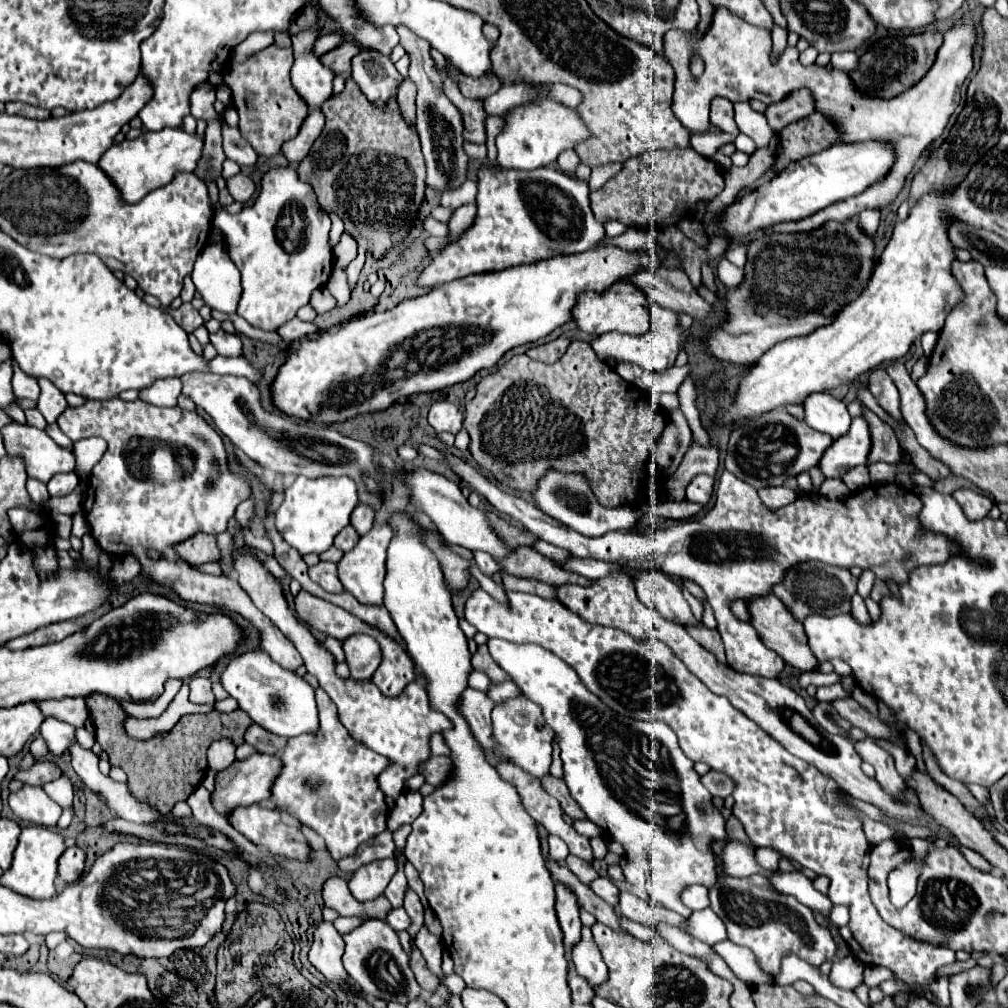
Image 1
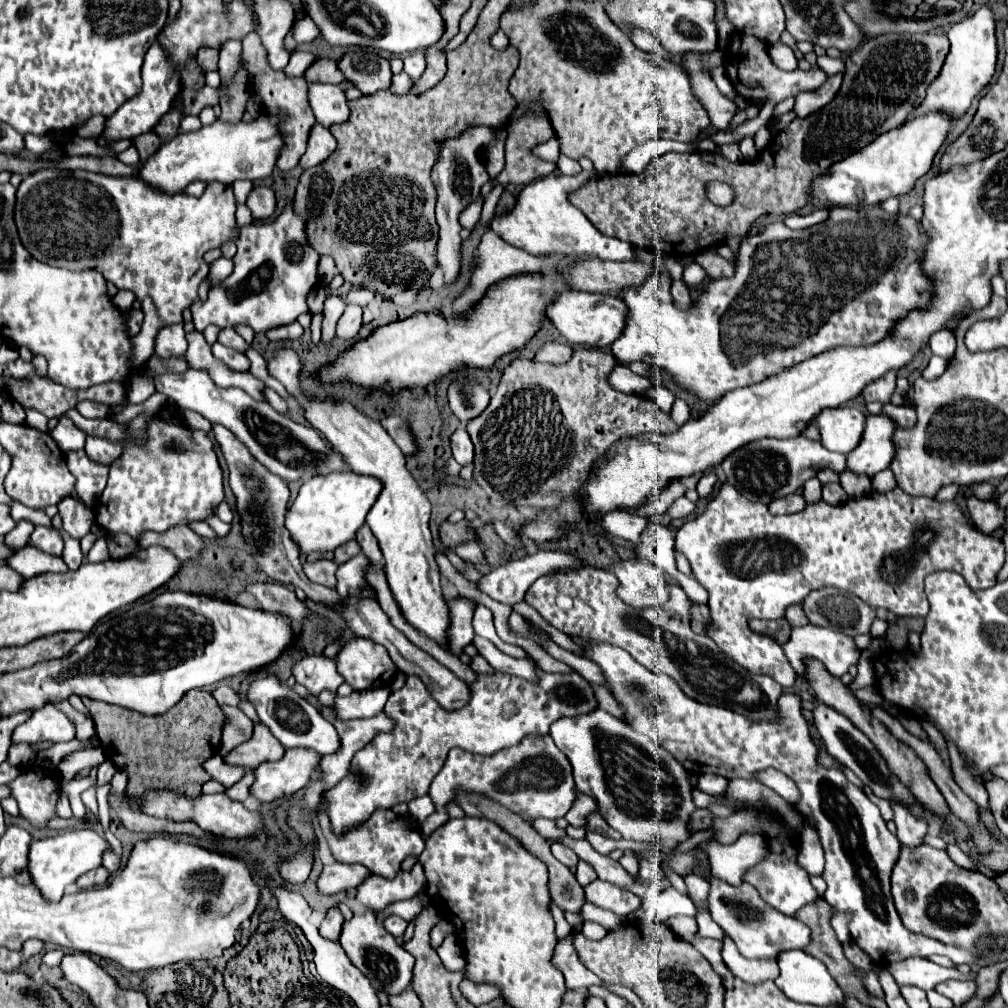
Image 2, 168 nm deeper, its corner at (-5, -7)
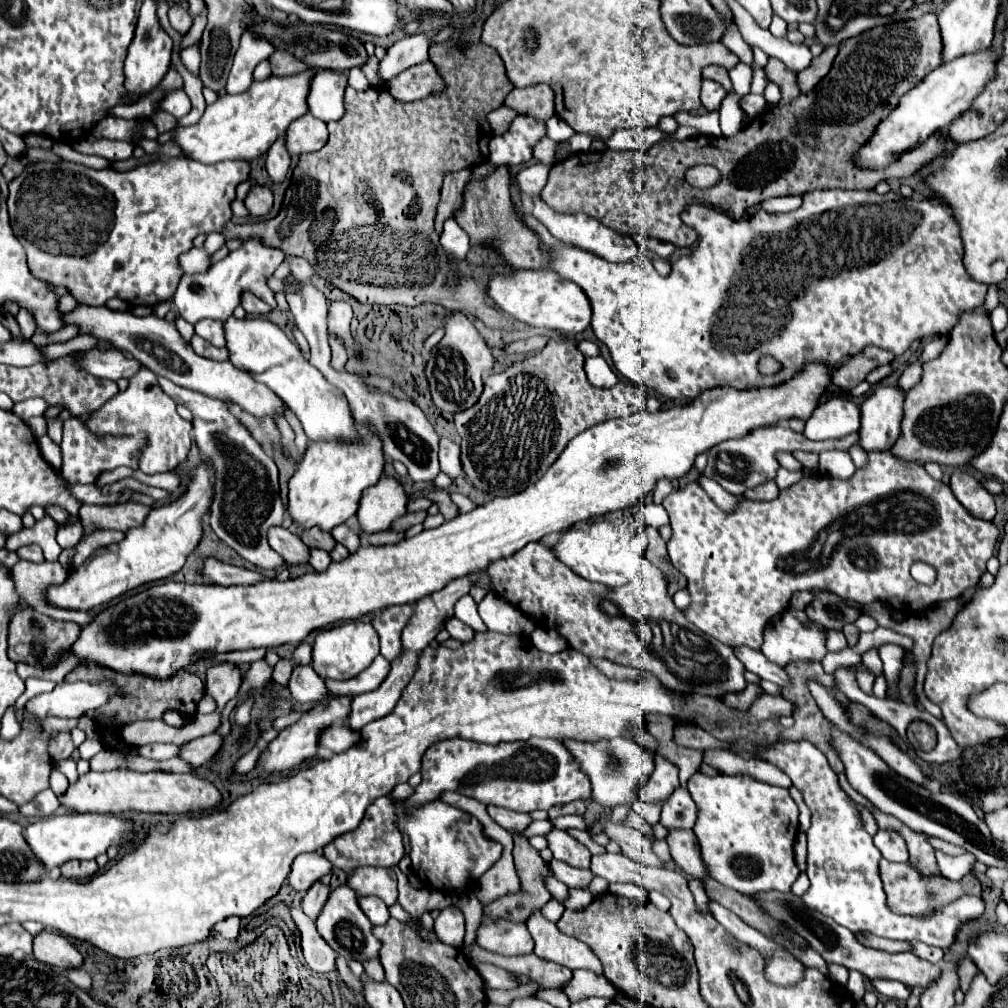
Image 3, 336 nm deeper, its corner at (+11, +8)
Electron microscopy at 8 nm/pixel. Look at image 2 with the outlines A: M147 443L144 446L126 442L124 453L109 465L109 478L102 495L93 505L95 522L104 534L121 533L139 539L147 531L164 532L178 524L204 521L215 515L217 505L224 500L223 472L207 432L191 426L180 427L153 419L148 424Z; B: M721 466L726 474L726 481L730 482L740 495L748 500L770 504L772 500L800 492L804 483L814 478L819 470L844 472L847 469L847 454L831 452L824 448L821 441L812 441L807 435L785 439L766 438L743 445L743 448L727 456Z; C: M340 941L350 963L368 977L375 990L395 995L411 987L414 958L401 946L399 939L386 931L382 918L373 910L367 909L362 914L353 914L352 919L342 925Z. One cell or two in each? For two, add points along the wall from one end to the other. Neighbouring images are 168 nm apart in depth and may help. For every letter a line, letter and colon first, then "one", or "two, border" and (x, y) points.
A: one
B: one
C: one

